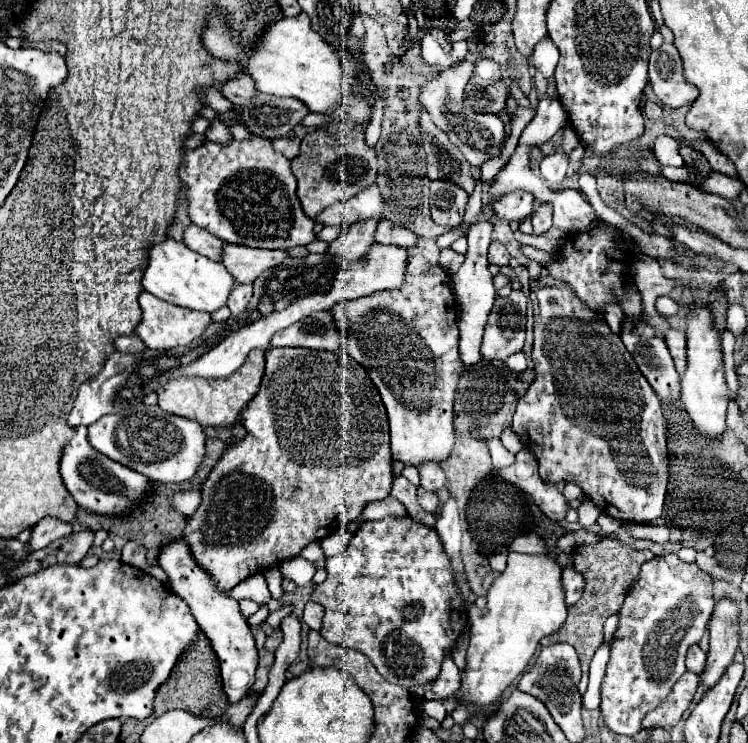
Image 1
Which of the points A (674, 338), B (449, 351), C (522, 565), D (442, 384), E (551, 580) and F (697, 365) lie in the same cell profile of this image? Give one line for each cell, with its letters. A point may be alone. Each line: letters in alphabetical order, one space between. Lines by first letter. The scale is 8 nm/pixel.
A
B D
C E
F

